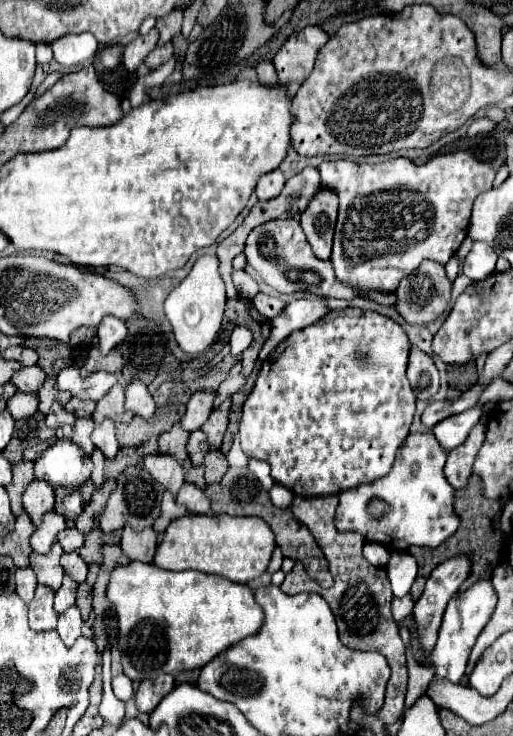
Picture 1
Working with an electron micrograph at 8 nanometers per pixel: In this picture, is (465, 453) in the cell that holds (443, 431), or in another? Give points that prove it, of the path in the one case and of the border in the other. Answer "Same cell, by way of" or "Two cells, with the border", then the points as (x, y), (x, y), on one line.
Two cells, with the border (448, 452), (464, 443), (473, 427), (481, 423)

